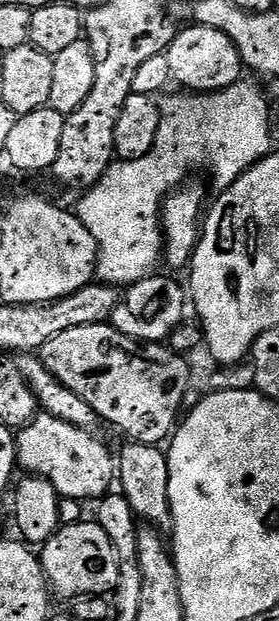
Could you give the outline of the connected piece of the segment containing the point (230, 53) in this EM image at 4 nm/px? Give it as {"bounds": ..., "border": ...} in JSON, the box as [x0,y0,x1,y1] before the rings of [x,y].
{"bounds":[164,23,243,95],"border":[[[196,23],[190,26],[182,33],[181,30],[174,32],[173,41],[164,52],[167,63],[171,63],[173,81],[185,88],[182,90],[197,95],[212,95],[242,80],[243,66],[235,43],[215,27],[203,27]]]}

